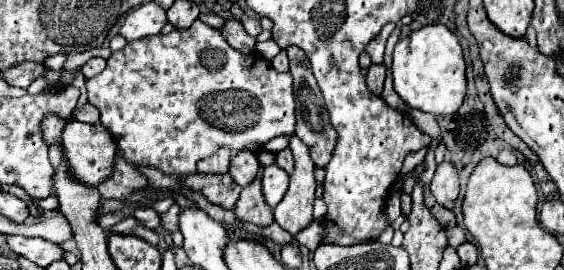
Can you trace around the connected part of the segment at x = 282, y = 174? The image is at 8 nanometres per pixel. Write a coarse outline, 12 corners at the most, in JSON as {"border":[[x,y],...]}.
{"border":[[277,164],[261,174],[265,202],[275,208],[283,200],[289,174]]}

